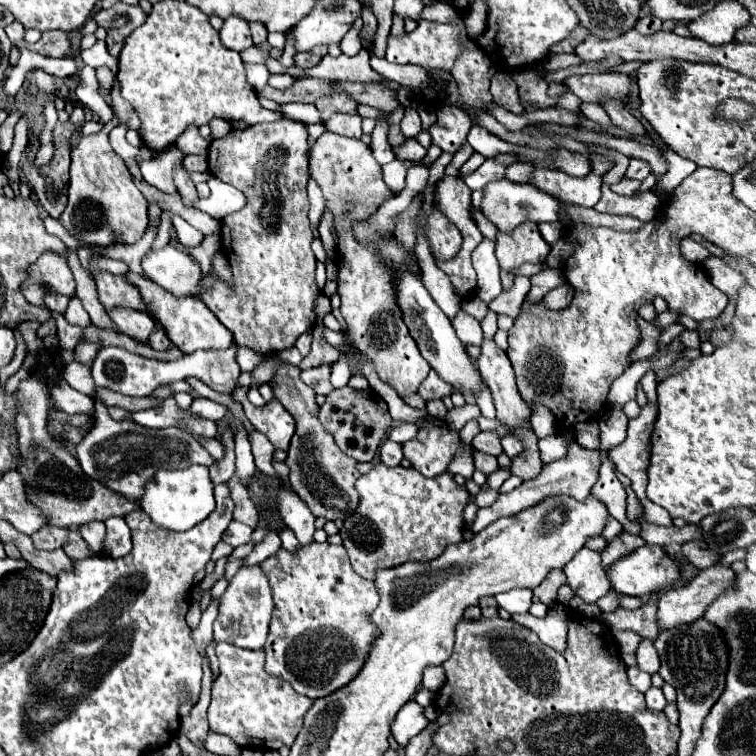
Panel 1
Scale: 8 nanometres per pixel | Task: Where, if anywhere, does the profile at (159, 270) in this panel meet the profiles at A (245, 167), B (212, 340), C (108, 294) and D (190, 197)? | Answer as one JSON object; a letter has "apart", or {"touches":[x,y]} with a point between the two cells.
{"A":{"touches":[203,287]},"B":{"touches":[167,289]},"C":"apart","D":"apart"}

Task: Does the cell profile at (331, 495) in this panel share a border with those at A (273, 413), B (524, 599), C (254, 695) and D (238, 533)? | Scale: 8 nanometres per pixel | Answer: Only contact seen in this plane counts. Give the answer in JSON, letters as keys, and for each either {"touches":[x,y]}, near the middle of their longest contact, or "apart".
{"A":{"touches":[292,417]},"B":"apart","C":"apart","D":"apart"}

